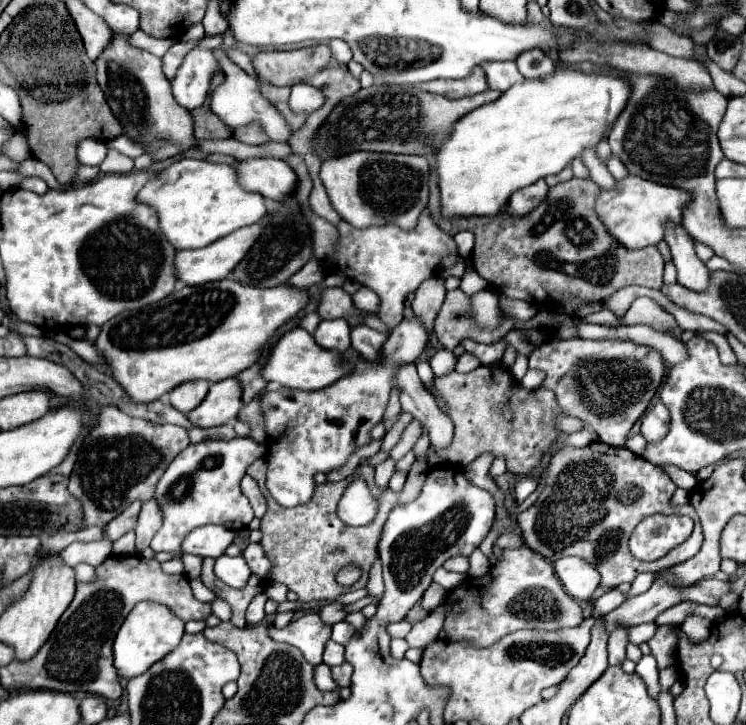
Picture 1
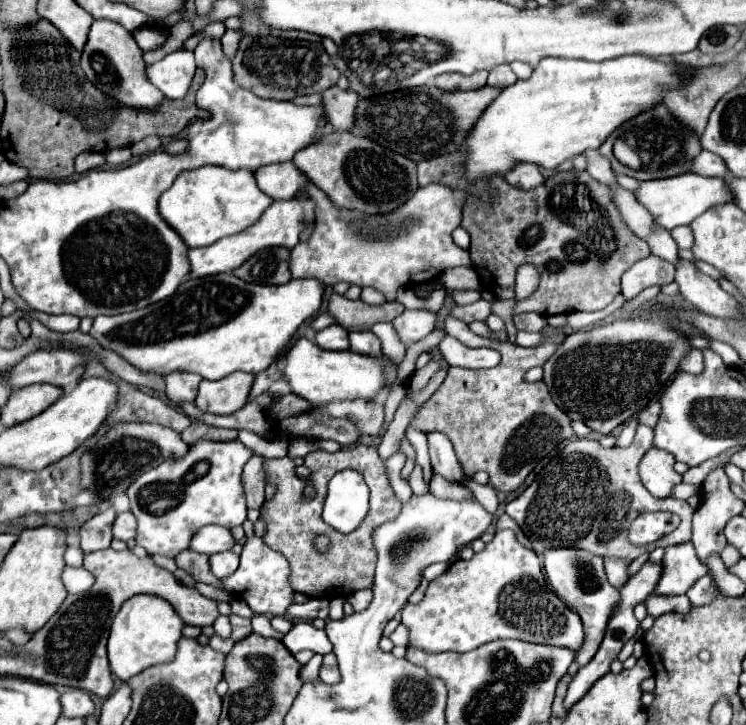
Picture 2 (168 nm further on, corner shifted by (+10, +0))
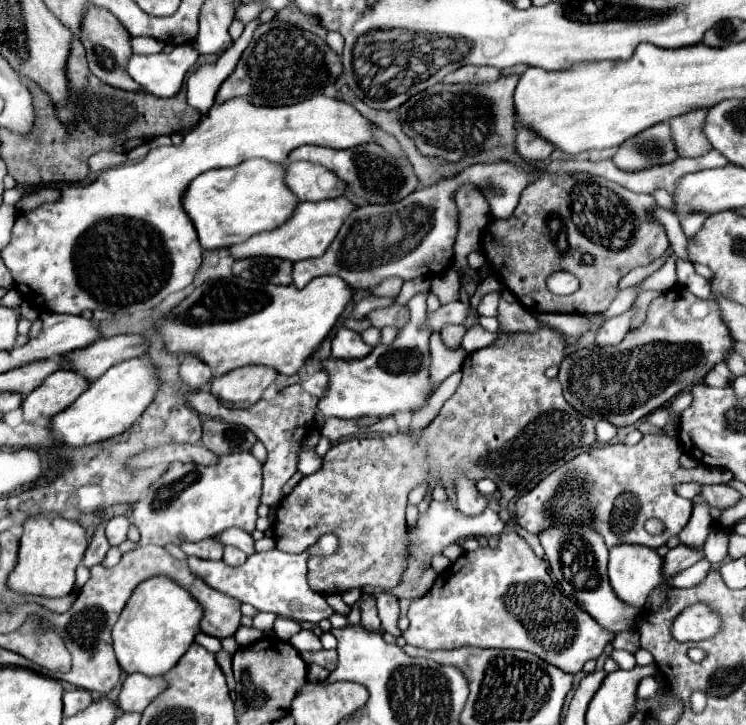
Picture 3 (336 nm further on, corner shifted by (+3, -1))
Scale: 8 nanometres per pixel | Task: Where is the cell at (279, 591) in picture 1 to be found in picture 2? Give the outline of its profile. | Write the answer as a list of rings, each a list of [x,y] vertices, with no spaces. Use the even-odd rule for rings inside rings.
[[[308,599],[302,605],[298,605],[298,603],[290,605],[286,613],[288,613],[288,617],[300,617],[300,619],[316,619],[316,617],[326,619],[328,611],[330,611],[328,605],[330,603],[326,599]]]

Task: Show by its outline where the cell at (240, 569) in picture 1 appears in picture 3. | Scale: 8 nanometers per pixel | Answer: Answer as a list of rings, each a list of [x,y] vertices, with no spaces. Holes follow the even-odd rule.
[[[225,546],[225,554],[223,554],[223,560],[229,564],[229,566],[239,566],[247,560],[247,556],[243,552],[239,552],[237,548],[231,548],[231,546]]]

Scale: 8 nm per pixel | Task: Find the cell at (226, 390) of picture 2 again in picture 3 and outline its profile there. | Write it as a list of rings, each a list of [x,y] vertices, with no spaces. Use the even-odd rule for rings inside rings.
[[[243,366],[213,378],[211,394],[227,406],[249,406],[261,400],[265,388],[279,378],[271,366]]]

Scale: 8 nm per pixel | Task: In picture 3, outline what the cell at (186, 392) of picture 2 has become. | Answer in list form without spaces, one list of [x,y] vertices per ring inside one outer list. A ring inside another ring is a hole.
[[[191,354],[183,356],[179,374],[193,388],[199,388],[199,386],[203,386],[205,382],[211,380],[211,368],[207,364],[203,364],[203,360],[199,360],[197,356],[191,356]]]

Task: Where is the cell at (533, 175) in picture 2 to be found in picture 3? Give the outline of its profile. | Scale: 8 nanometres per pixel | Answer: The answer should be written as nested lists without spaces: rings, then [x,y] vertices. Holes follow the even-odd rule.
[[[521,126],[517,128],[517,152],[523,156],[523,158],[529,158],[529,160],[545,160],[549,158],[549,154],[553,152],[553,144],[539,138],[531,128],[527,126]]]

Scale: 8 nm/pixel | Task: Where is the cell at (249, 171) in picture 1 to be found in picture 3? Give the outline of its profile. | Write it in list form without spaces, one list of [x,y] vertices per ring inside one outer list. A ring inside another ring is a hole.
[[[311,162],[287,164],[287,186],[299,196],[299,200],[327,200],[345,194],[347,184],[339,180],[331,170]]]

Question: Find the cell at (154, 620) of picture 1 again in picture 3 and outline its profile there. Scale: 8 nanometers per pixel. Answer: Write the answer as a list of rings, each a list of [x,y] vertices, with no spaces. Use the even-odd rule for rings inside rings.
[[[153,576],[141,582],[113,626],[113,648],[127,674],[141,672],[159,676],[169,672],[195,640],[203,616],[203,606],[169,576]]]

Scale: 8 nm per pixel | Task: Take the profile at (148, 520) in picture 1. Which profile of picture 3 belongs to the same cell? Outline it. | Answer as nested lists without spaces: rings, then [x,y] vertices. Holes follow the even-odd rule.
[[[115,516],[105,524],[105,536],[109,540],[111,546],[117,546],[121,542],[127,540],[127,528],[129,528],[129,520],[125,516]]]

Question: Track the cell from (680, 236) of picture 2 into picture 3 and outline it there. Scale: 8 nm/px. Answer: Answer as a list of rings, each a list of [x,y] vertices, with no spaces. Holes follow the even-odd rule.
[[[693,212],[691,216],[685,216],[685,218],[681,220],[681,228],[683,228],[685,236],[687,236],[687,238],[695,236],[695,234],[699,232],[699,228],[703,226],[705,218],[707,218],[707,212]]]

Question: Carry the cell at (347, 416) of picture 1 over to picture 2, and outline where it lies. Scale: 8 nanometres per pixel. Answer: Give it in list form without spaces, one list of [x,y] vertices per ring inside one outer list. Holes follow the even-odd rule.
[[[406,309],[402,315],[398,315],[392,321],[392,325],[396,327],[400,341],[404,345],[412,345],[436,329],[436,313],[422,311],[422,309],[416,311]]]

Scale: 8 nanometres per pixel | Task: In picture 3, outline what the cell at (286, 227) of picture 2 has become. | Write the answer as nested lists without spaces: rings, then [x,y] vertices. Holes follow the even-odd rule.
[[[345,196],[333,198],[333,200],[321,200],[321,202],[301,202],[295,210],[295,214],[279,228],[271,232],[261,232],[253,236],[247,242],[241,242],[237,246],[231,246],[233,258],[249,258],[249,256],[273,256],[273,258],[285,258],[291,262],[299,262],[305,258],[315,258],[321,256],[327,246],[333,242],[337,236],[339,228],[343,226],[343,220],[357,208],[351,200]]]

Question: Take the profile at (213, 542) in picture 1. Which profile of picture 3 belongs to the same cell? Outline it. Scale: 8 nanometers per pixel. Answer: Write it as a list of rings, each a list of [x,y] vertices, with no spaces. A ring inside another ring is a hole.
[[[227,528],[225,532],[221,532],[217,536],[217,540],[221,540],[223,544],[229,544],[229,546],[235,546],[235,548],[243,550],[247,556],[255,554],[255,540],[253,540],[253,536],[243,532],[241,528]]]

